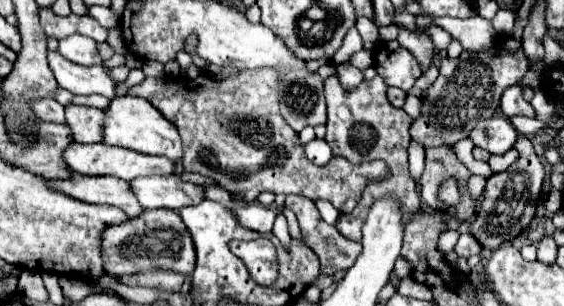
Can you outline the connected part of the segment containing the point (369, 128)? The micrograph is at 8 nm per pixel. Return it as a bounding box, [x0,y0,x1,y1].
[324,75,420,241]

